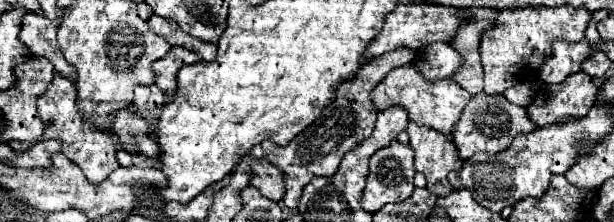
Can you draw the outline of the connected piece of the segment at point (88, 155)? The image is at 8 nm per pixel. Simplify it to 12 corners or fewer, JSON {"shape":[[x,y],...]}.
{"shape":[[55,74],[37,100],[41,140],[91,182],[119,162],[111,134],[79,118],[75,84]]}

